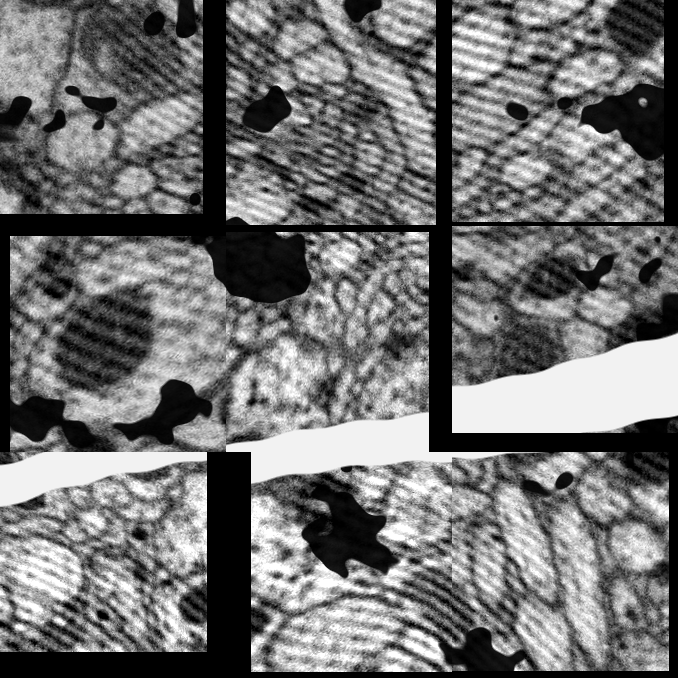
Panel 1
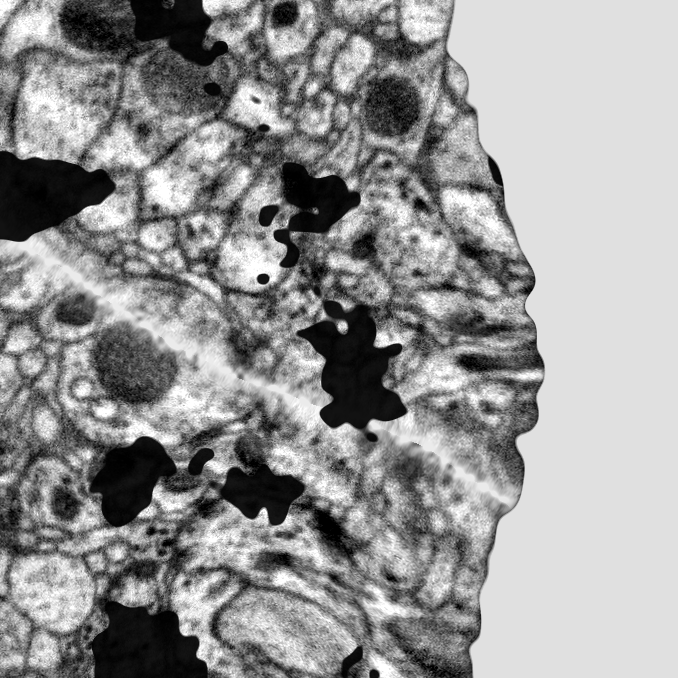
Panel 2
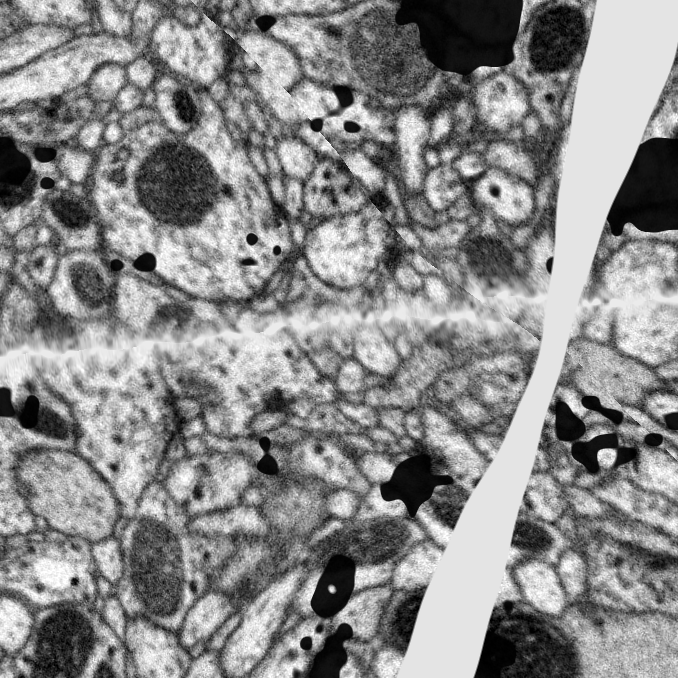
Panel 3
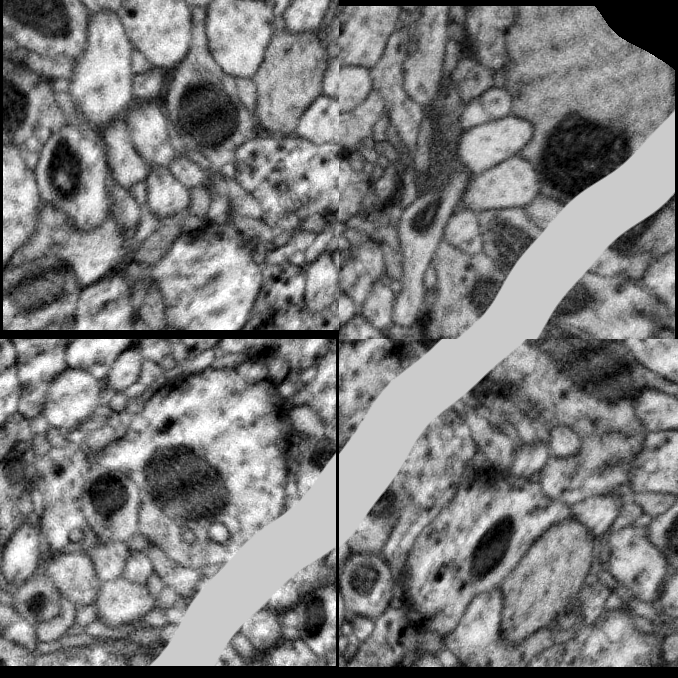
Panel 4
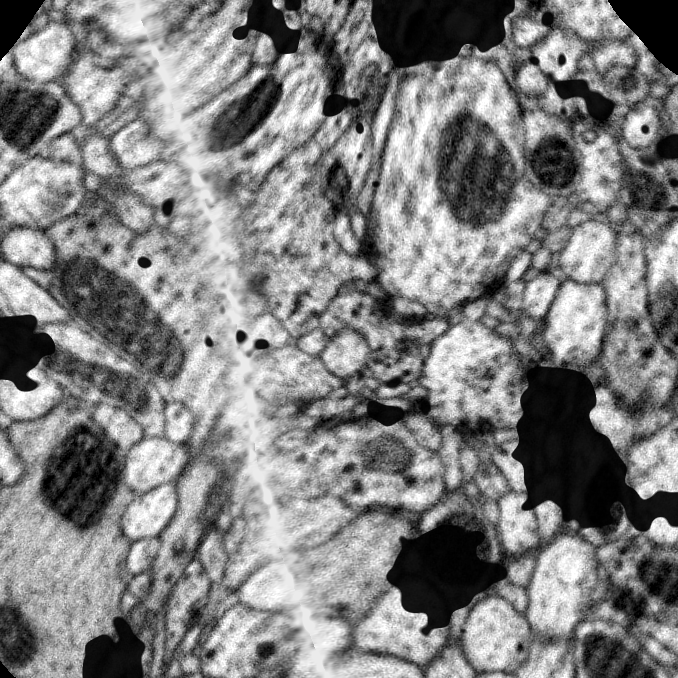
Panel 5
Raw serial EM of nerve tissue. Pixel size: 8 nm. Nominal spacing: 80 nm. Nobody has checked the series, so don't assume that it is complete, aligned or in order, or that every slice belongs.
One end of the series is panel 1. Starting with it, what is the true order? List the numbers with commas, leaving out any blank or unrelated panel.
1, 3, 2, 4, 5

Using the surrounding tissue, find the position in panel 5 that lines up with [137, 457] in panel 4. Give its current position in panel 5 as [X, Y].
[520, 207]

